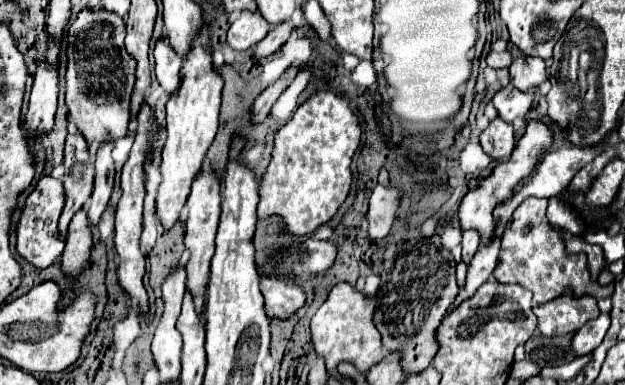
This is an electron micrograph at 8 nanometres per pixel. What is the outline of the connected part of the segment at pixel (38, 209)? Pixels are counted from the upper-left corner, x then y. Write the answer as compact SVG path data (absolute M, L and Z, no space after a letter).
M41 176L25 200L25 208L17 224L17 252L35 268L47 268L55 262L55 258L61 256L65 248L65 242L57 236L57 220L63 208L63 200L63 184L53 176Z

